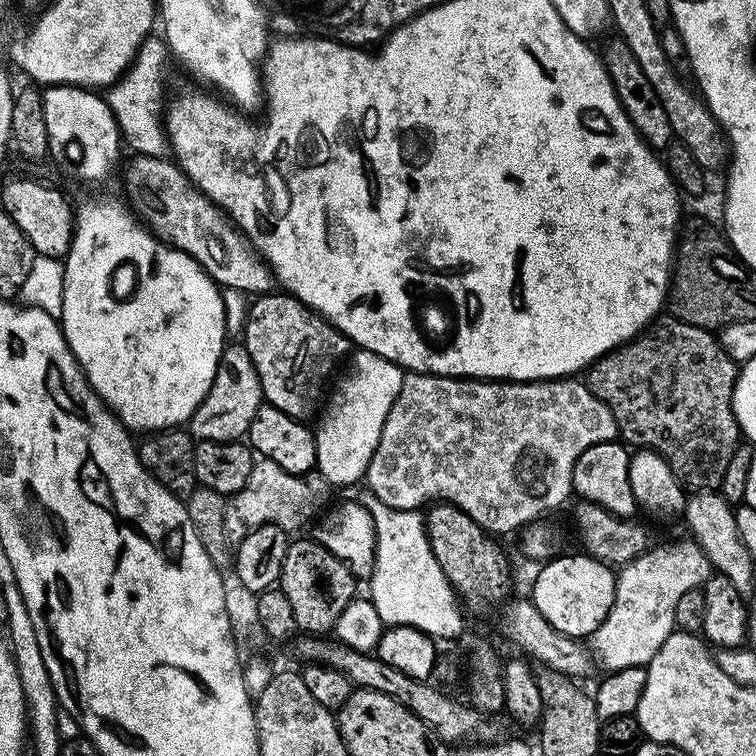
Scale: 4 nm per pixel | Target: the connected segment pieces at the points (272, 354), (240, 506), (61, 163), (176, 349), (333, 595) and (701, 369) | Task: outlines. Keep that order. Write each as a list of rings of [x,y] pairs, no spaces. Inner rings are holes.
[[[260,294],[251,301],[242,343],[254,362],[264,400],[301,422],[316,408],[332,371],[350,352],[350,341],[319,312],[287,294]]]
[[[257,459],[250,470],[250,478],[246,478],[246,486],[227,497],[224,525],[229,541],[242,541],[256,528],[267,524],[293,530],[302,527],[307,520],[315,521],[325,507],[323,504],[328,500],[328,491],[328,481],[319,474],[287,472],[278,466],[278,462]]]
[[[70,84],[45,87],[42,95],[46,130],[50,134],[48,151],[51,159],[56,159],[57,166],[76,180],[106,179],[120,156],[122,135],[105,97]]]
[[[92,196],[84,200],[74,212],[74,231],[72,245],[66,259],[63,261],[65,270],[64,301],[58,313],[58,319],[64,330],[64,337],[70,350],[76,355],[76,361],[84,370],[89,386],[96,391],[97,396],[112,409],[117,420],[129,430],[151,434],[157,430],[184,426],[196,413],[196,407],[203,402],[204,395],[210,390],[214,382],[214,374],[220,365],[220,355],[226,347],[224,327],[223,300],[220,297],[221,289],[215,280],[205,272],[204,267],[190,254],[172,248],[152,235],[151,231],[138,219],[135,212],[123,199],[116,196]]]
[[[314,538],[293,539],[286,550],[278,581],[279,588],[290,598],[290,610],[294,610],[296,627],[302,633],[328,634],[335,629],[336,620],[346,610],[349,603],[356,599],[358,577],[348,563],[339,560],[326,546]]]
[[[675,318],[667,319],[653,323],[647,334],[637,336],[623,348],[589,364],[586,369],[587,389],[612,411],[619,439],[625,445],[656,452],[669,464],[676,479],[689,489],[719,489],[725,483],[730,458],[734,458],[742,443],[742,424],[732,409],[738,364],[709,329]]]

